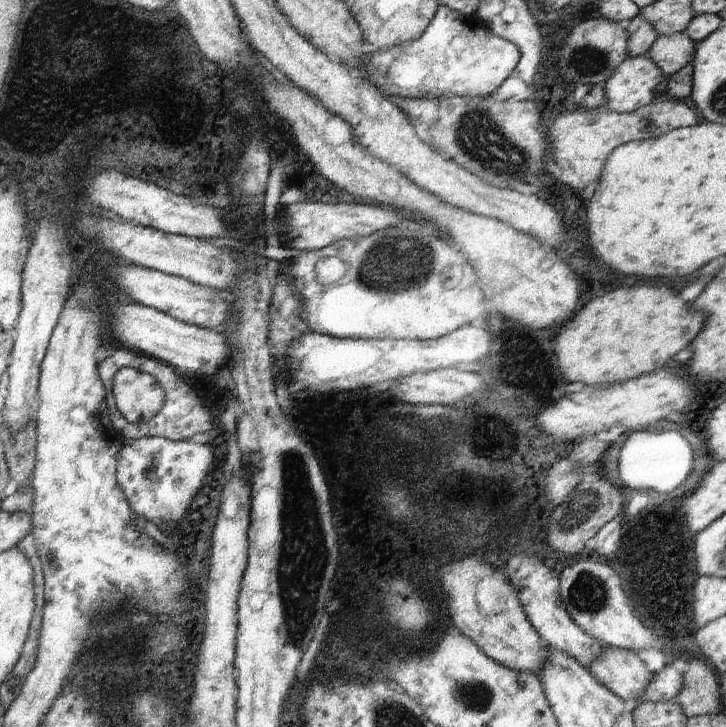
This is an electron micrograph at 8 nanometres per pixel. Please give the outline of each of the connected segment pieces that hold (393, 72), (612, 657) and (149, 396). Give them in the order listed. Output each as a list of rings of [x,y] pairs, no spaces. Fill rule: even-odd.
[[[439,4],[433,19],[420,38],[383,50],[374,49],[374,52],[365,56],[365,61],[359,64],[361,70],[357,73],[388,96],[397,95],[404,99],[421,99],[428,96],[436,100],[455,96],[478,97],[492,94],[508,76],[511,76],[519,58],[519,48],[503,38],[490,34],[485,22],[480,20],[475,12],[470,15],[460,14],[449,6]]]
[[[605,646],[587,669],[623,701],[637,700],[653,677],[636,652],[618,647]]]
[[[122,367],[113,378],[113,391],[118,410],[131,423],[145,424],[165,405],[165,392],[151,375],[134,367]]]

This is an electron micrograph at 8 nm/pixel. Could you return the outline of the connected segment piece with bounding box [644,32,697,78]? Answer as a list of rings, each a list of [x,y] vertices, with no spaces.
[[[687,34],[659,36],[644,55],[669,78],[687,64],[691,64],[697,44]]]

